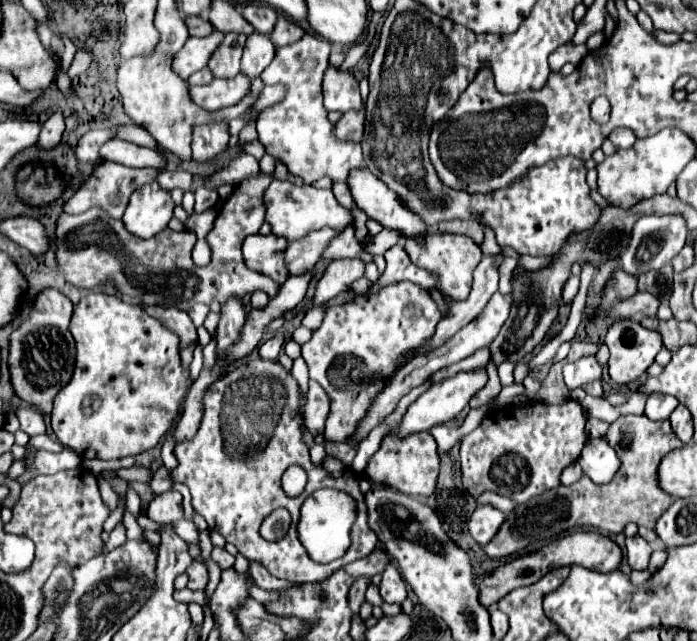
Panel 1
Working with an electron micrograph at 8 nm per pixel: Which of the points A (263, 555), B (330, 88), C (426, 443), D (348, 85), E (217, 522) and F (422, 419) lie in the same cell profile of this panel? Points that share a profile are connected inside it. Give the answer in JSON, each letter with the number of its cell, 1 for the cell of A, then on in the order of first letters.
{"A":1,"B":2,"C":3,"D":2,"E":1,"F":4}

